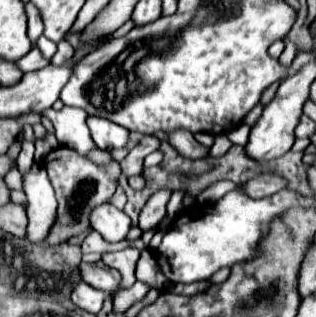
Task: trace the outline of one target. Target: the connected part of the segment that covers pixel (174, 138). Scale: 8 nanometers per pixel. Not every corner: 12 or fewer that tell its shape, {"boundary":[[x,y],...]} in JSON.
{"boundary":[[189,130],[167,132],[169,144],[187,158],[205,158],[201,146]]}

